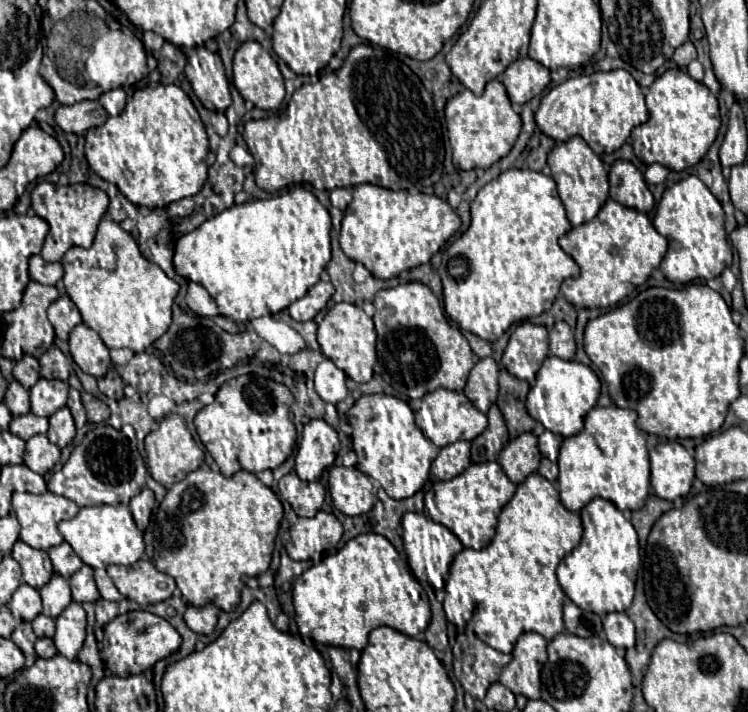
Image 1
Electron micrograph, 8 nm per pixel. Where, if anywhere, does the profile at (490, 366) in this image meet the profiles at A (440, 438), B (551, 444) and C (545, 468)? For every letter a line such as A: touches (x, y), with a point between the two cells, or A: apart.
A: touches (473, 403)
B: apart
C: apart

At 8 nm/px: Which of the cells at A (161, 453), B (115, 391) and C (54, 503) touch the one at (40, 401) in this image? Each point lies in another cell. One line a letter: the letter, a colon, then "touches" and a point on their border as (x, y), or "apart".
A: apart
B: apart
C: apart

